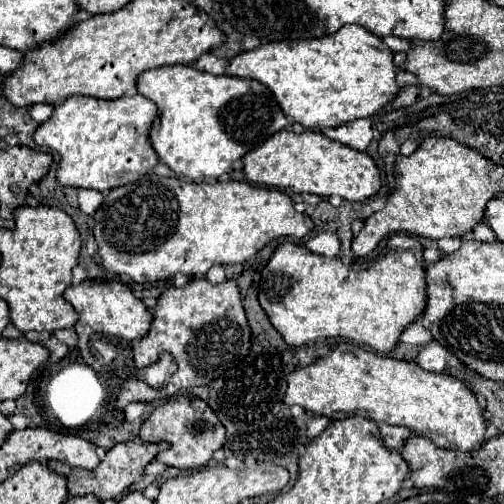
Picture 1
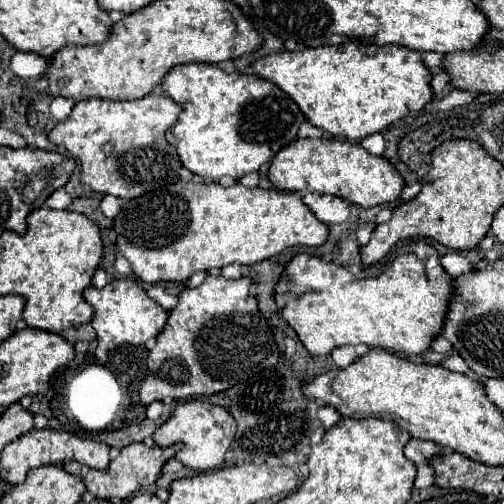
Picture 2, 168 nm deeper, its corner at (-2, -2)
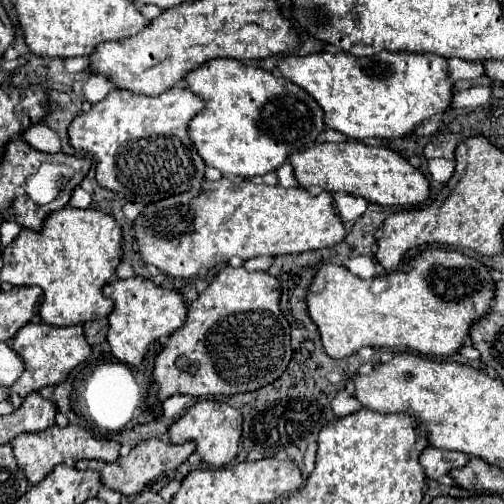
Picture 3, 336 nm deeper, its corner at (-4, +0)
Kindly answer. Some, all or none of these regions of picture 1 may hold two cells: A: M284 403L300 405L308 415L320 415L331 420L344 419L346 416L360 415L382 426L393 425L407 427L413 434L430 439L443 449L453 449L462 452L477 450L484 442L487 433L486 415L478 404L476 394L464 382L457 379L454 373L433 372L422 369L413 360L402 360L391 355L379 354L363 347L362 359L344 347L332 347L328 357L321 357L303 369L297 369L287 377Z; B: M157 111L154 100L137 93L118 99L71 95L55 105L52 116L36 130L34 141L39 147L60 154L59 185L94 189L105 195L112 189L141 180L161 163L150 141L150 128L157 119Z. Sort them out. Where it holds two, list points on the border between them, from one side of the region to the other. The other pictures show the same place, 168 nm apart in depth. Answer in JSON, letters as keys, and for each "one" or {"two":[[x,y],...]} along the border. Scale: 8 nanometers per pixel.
{"A":"one","B":"one"}

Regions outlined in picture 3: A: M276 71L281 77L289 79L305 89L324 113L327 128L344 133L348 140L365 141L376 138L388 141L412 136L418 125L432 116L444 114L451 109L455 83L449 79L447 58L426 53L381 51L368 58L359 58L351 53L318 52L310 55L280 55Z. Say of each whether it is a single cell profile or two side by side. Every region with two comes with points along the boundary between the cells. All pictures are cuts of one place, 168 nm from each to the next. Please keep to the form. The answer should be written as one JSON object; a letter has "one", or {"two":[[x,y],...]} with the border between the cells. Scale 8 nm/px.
{"A":"one"}

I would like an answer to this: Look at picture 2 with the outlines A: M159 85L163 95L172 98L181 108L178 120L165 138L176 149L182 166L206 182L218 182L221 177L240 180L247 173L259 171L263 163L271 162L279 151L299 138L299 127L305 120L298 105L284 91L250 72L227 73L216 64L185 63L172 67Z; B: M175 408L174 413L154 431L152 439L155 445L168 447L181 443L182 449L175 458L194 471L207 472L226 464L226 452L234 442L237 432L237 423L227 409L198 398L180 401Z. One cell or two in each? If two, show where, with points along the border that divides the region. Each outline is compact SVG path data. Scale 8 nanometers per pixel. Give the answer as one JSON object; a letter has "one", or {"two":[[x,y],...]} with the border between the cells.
{"A":"one","B":"one"}

